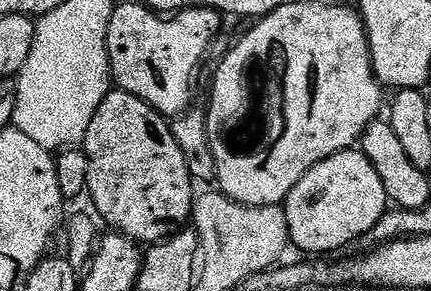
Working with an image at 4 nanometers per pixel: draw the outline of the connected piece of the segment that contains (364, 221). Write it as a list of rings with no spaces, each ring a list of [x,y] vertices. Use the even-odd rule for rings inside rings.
[[[350,148],[332,154],[327,160],[315,164],[295,188],[285,197],[283,209],[289,225],[289,240],[294,247],[306,250],[309,256],[325,256],[328,250],[341,250],[352,244],[356,238],[372,235],[375,224],[390,209],[391,203],[387,192],[383,188],[383,180],[379,180],[379,172],[367,160],[367,156],[360,149]]]

